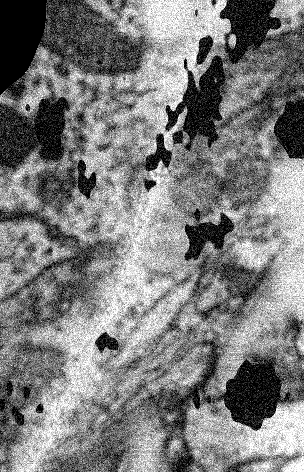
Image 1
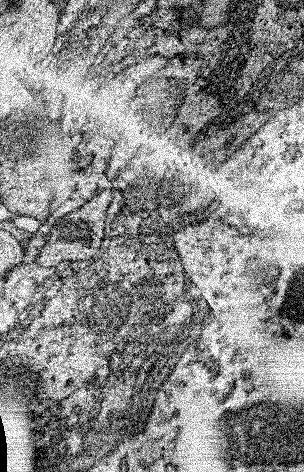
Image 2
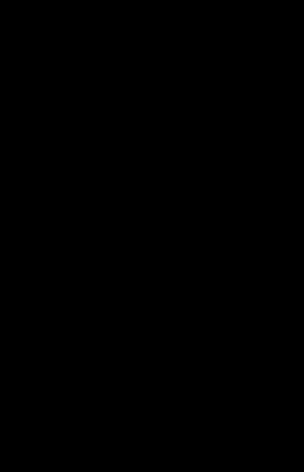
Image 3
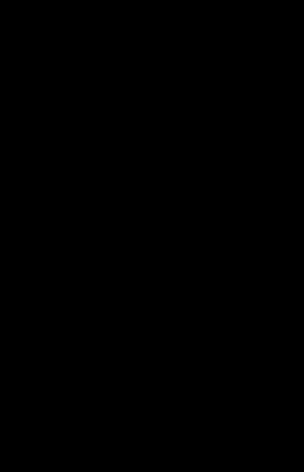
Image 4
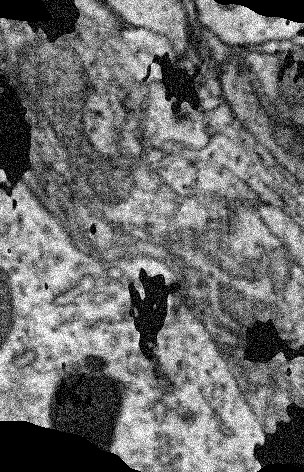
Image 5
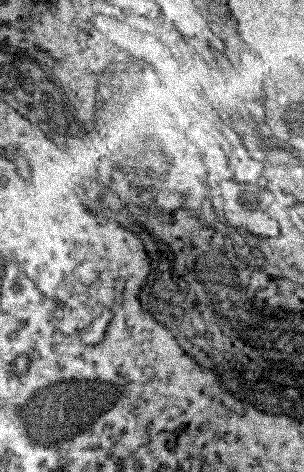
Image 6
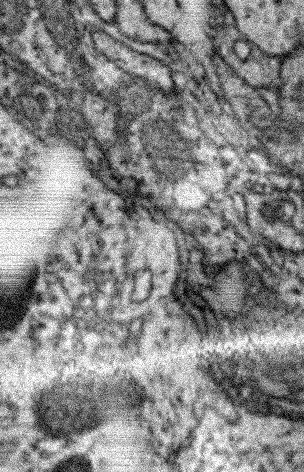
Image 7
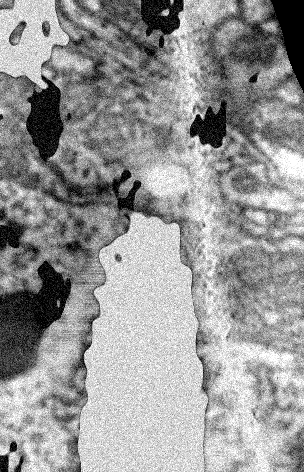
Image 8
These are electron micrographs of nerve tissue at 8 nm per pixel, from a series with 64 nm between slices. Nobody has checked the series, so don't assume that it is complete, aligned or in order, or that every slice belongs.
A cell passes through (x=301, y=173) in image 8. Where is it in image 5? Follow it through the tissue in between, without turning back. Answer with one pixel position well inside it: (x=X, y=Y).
(x=145, y=41)

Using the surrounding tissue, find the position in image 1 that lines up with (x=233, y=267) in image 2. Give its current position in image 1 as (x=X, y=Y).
(x=76, y=196)

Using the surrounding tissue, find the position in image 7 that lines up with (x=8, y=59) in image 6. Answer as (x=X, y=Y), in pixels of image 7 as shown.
(x=28, y=88)

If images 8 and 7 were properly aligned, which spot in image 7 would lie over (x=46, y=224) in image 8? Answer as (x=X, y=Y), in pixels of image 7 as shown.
(x=78, y=200)

